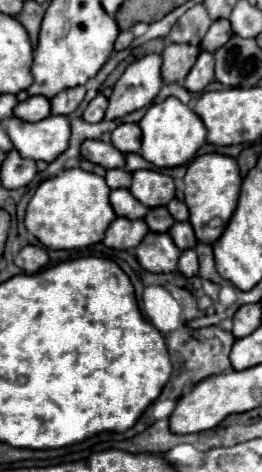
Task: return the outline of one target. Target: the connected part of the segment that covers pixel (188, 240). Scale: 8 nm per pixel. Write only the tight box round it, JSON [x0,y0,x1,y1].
[169,222,197,250]

